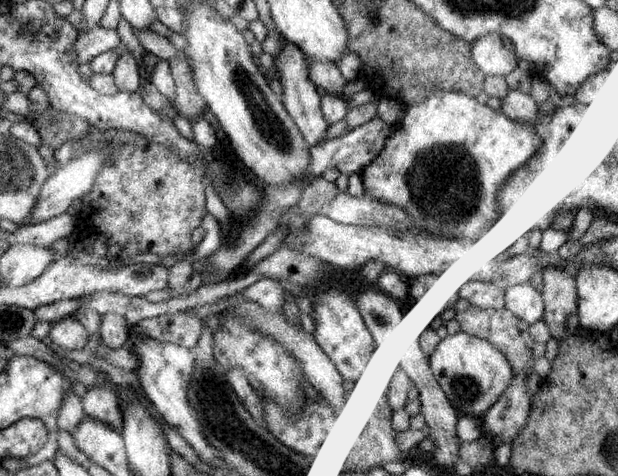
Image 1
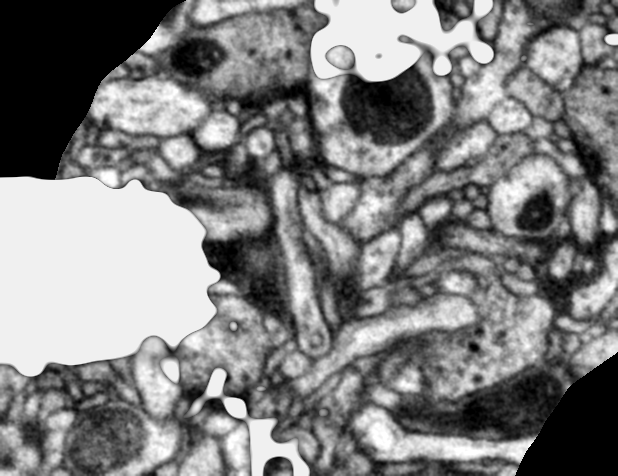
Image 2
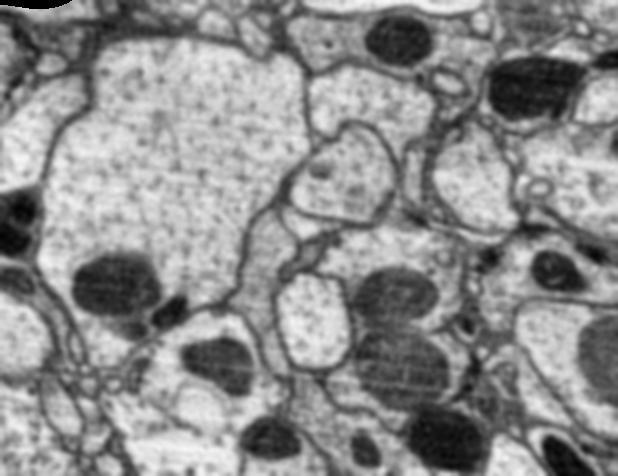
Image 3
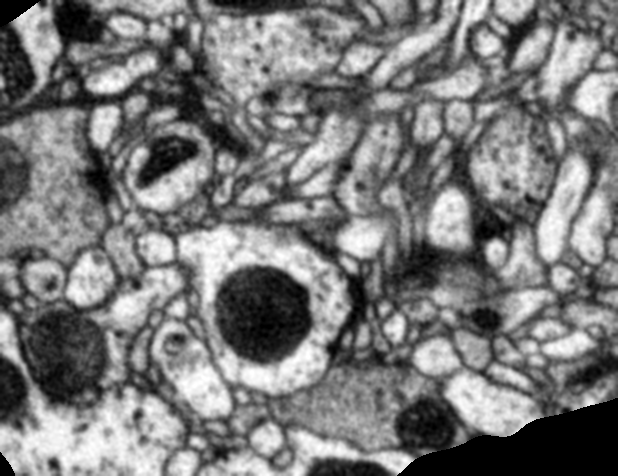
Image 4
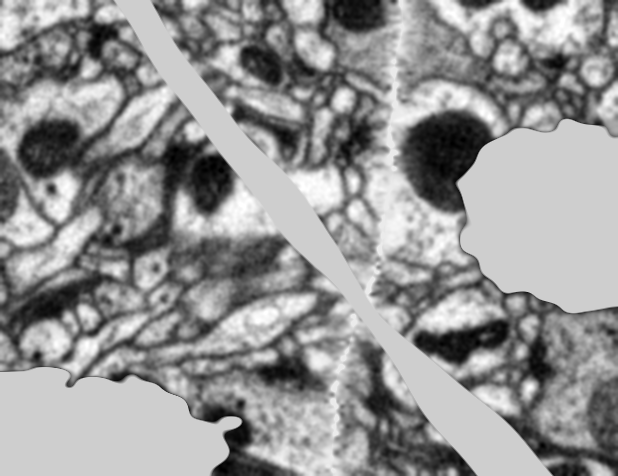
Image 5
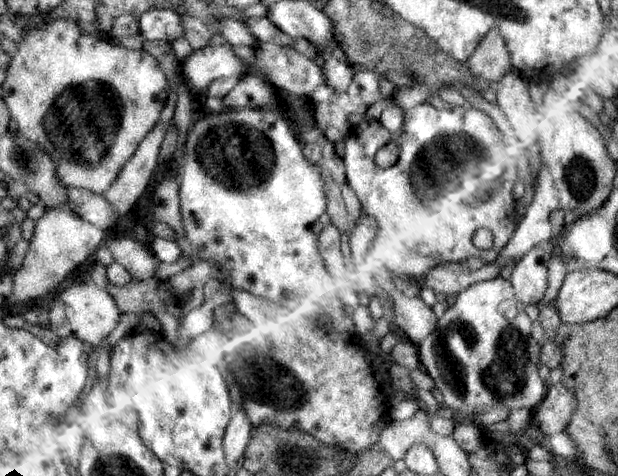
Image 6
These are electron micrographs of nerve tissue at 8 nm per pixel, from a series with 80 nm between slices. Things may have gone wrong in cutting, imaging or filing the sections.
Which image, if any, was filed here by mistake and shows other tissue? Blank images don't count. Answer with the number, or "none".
3

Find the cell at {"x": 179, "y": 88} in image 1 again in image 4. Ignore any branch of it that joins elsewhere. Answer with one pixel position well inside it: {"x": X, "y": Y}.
{"x": 523, "y": 269}

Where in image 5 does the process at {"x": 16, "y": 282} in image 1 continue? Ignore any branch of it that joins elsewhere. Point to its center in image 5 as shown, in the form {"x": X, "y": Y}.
{"x": 23, "y": 271}

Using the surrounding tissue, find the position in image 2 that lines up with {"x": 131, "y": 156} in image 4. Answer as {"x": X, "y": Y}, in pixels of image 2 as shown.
{"x": 571, "y": 192}

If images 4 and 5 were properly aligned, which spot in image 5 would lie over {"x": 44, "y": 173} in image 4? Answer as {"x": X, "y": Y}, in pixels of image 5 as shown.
{"x": 576, "y": 385}

